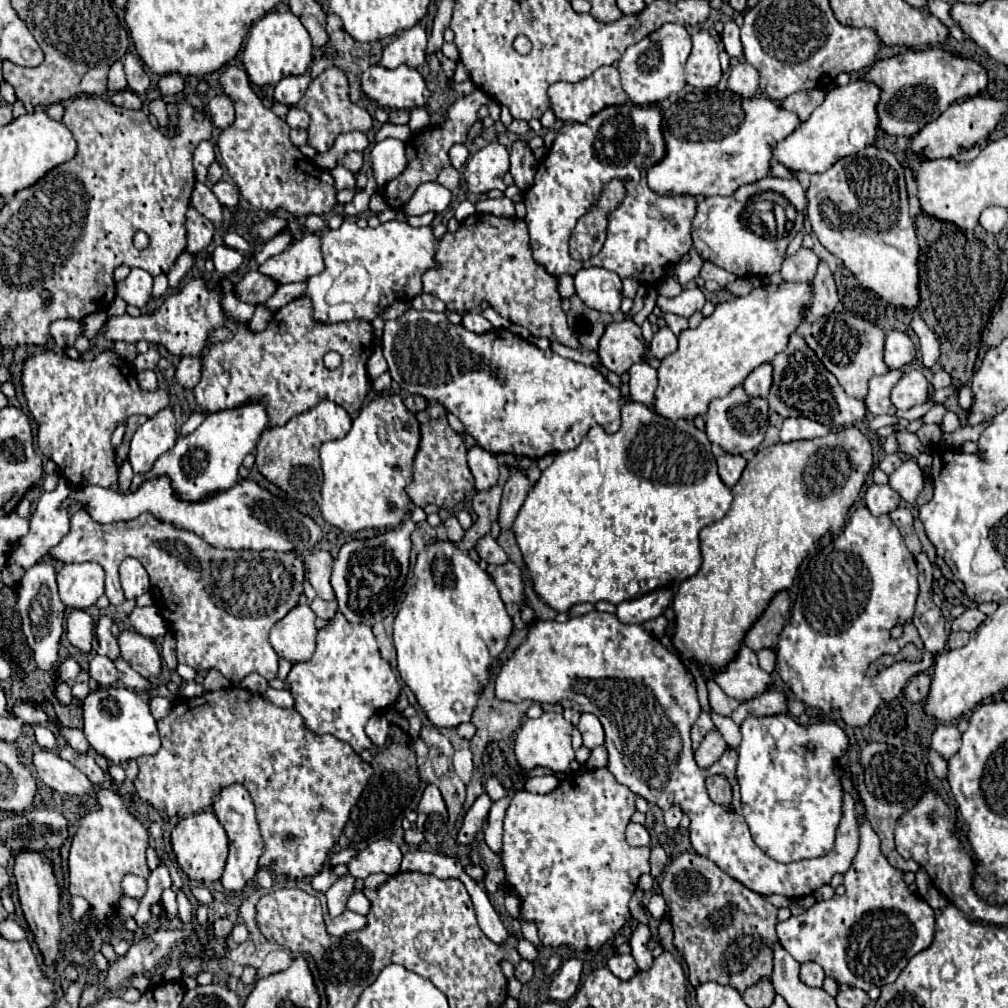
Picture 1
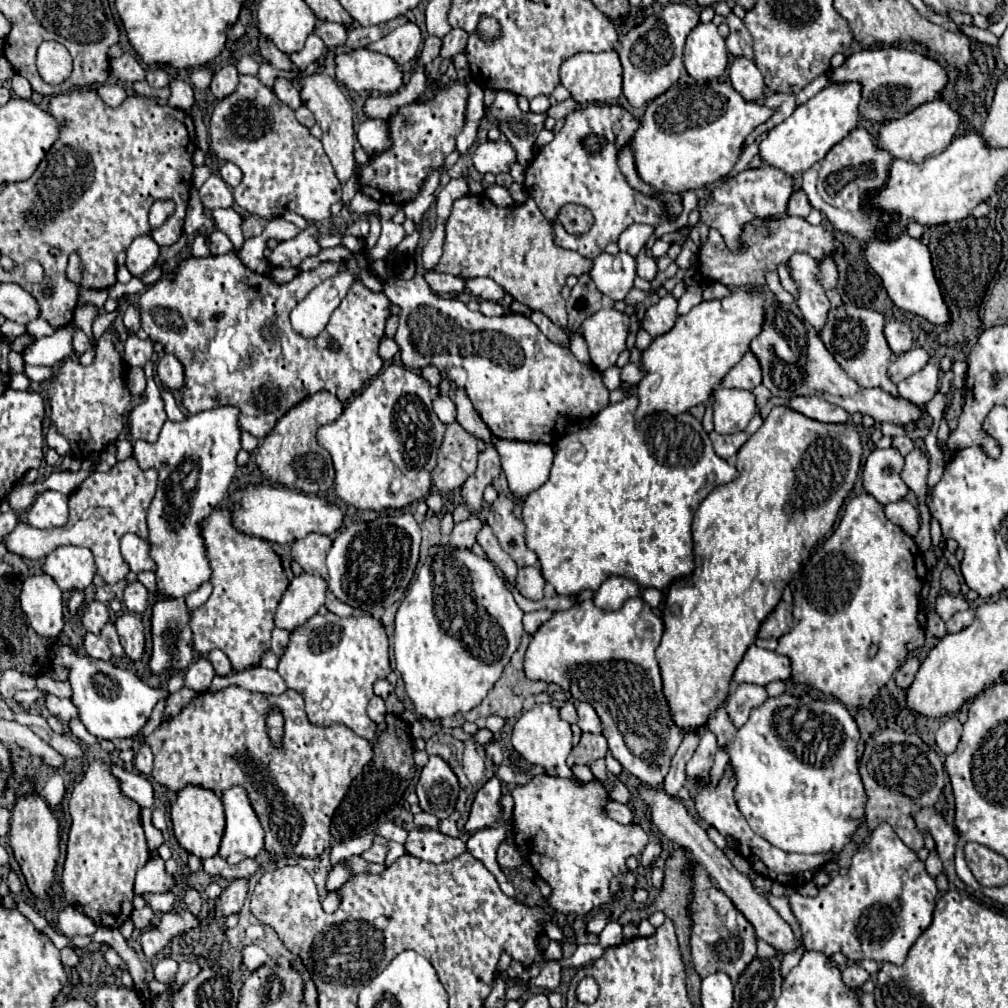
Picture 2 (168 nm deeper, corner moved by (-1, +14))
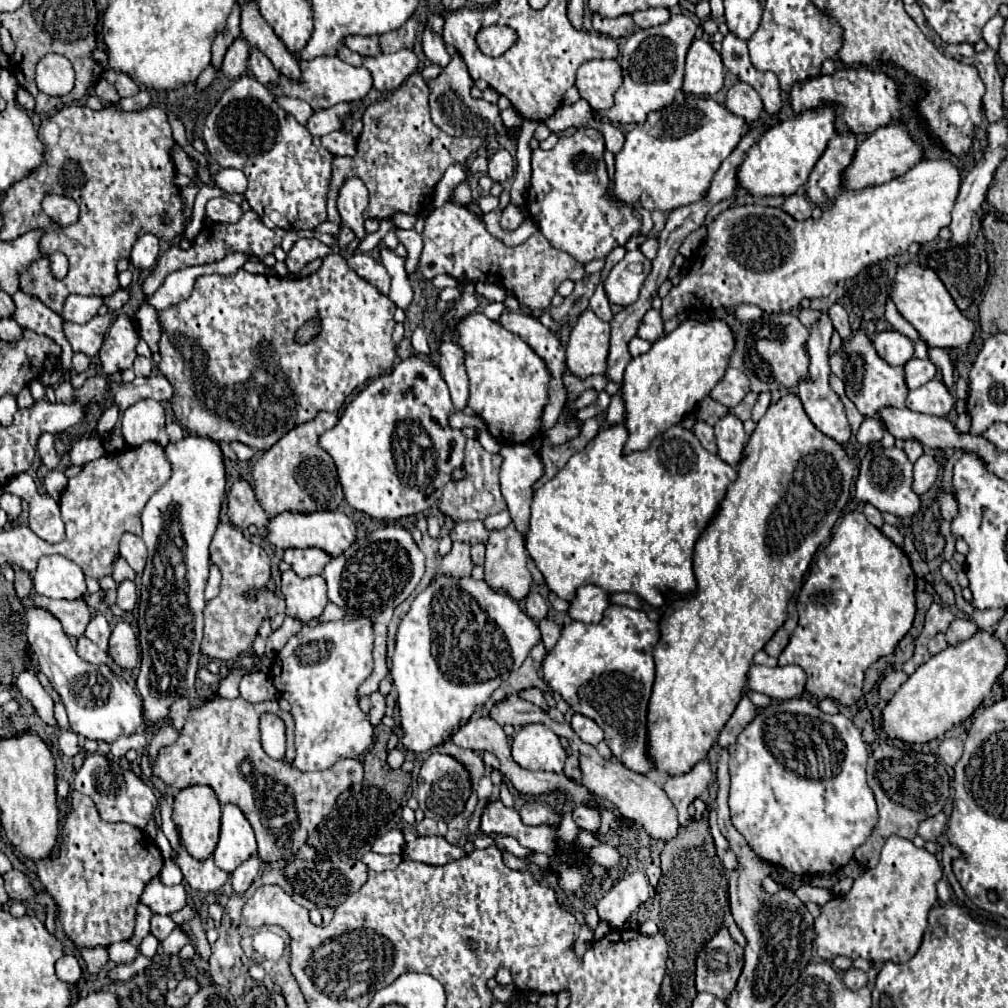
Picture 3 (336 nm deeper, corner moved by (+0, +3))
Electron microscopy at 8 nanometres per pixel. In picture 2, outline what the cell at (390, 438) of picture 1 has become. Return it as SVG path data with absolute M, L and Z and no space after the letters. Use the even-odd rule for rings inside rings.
M390 364L378 372L370 384L344 408L342 416L318 428L318 442L330 452L336 468L334 490L336 494L356 506L370 510L404 508L412 502L424 500L432 490L432 468L436 468L436 456L444 440L444 424L438 420L432 400L440 396L440 390L404 366Z

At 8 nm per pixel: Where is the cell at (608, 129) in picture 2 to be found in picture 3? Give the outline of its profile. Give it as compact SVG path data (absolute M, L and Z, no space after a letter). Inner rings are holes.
M579 127L575 135L559 137L557 145L551 151L535 149L531 157L533 173L525 207L529 209L531 219L539 225L547 241L555 249L569 253L575 261L583 265L591 263L593 259L605 259L613 247L625 245L633 235L639 235L641 229L641 219L633 213L633 209L627 207L621 199L613 197L603 153L605 153L603 135L593 127Z

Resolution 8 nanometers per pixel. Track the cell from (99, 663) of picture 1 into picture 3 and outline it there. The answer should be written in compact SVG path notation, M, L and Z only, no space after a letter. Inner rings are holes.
M81 637L77 641L77 653L79 653L81 659L85 659L89 663L95 663L95 665L101 665L101 663L109 661L109 655L105 651L101 651L95 643L91 643L87 637Z

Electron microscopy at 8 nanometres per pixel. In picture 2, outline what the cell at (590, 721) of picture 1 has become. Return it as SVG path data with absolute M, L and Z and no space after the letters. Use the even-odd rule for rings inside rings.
M576 702L576 710L578 710L578 726L582 732L590 732L590 734L602 732L602 722L596 710L588 702Z

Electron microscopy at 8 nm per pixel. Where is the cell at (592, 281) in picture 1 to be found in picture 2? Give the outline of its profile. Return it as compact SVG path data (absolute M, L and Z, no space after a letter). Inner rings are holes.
M602 252L594 260L590 276L602 294L612 300L624 300L636 278L636 258L628 252L618 252L618 256Z

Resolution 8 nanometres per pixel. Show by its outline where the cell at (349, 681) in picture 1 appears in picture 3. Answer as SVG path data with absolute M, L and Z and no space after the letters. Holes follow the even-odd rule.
M347 615L341 621L319 623L317 627L303 625L297 635L293 635L287 645L277 653L271 679L291 705L291 713L295 717L295 749L297 757L293 759L293 767L299 771L321 771L331 767L335 761L343 757L361 757L363 751L373 743L373 727L367 721L365 713L359 707L357 689L359 685L373 673L373 629L371 621L363 617Z

